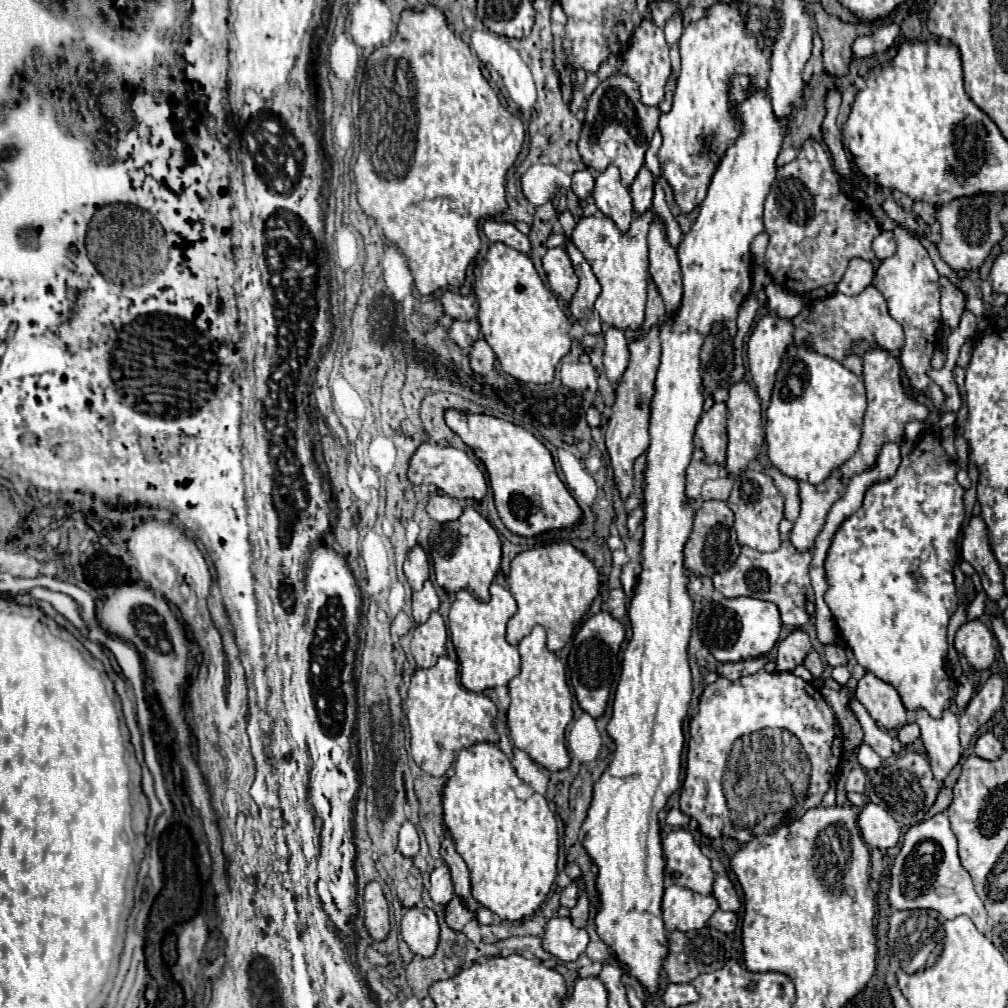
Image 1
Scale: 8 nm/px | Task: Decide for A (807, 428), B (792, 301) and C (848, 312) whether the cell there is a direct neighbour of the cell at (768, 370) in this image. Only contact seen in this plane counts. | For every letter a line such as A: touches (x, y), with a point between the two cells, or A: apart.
A: touches (776, 374)
B: touches (781, 318)
C: touches (793, 331)

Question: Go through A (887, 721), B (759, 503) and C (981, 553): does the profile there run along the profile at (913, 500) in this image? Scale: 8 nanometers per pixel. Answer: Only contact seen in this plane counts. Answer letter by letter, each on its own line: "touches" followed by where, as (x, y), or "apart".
A: touches (894, 687)
B: apart
C: touches (958, 542)

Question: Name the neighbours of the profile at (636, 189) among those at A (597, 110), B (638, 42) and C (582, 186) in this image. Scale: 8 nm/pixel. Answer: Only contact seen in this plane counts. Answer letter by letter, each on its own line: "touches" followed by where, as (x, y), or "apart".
A: touches (635, 175)
B: apart
C: apart

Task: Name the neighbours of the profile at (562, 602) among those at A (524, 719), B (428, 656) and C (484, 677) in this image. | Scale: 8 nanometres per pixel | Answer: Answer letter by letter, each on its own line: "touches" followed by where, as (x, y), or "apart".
A: touches (546, 638)
B: apart
C: touches (511, 617)

